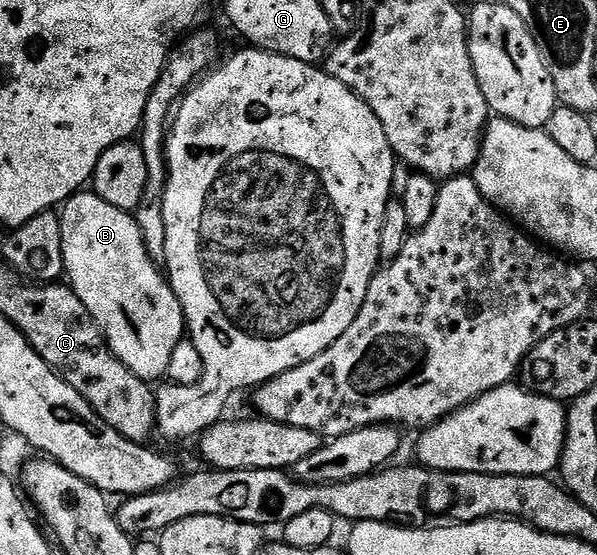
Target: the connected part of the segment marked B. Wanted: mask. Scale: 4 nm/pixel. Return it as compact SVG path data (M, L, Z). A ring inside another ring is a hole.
M84 189L75 192L66 203L62 204L59 224L61 225L61 249L63 250L63 270L66 282L71 290L77 293L77 297L83 302L85 309L89 309L89 313L95 318L95 323L102 329L103 338L107 340L107 347L137 377L148 381L156 381L155 379L159 378L162 380L169 369L173 349L177 349L177 345L185 338L185 320L181 309L181 301L173 293L167 275L161 270L160 264L155 263L149 257L147 246L141 237L141 229L137 225L134 214L117 209L117 205L109 205L109 201L105 201L102 197L96 195L94 190Z

